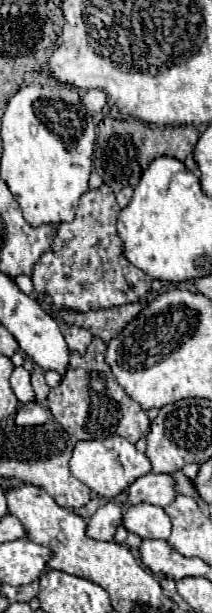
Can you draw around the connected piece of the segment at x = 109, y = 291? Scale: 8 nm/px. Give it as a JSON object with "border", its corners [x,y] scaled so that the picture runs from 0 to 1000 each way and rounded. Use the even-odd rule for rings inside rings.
{"border":[[[486,300],[458,310],[420,310],[382,320],[363,349],[344,362],[288,362],[278,375],[250,388],[241,405],[184,421],[184,427],[156,437],[156,467],[184,493],[212,493],[259,502],[325,502],[354,509],[420,509],[420,506],[476,506],[524,499],[571,499],[608,493],[656,493],[712,470],[712,454],[665,444],[656,437],[618,434],[618,427],[571,411],[571,392],[542,375],[561,333],[542,326],[533,310]]]}

